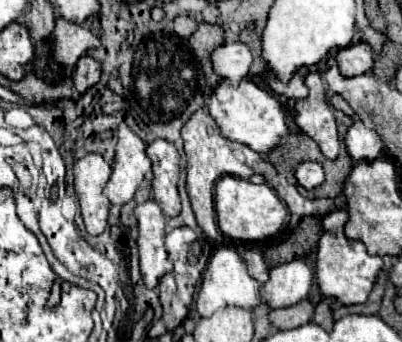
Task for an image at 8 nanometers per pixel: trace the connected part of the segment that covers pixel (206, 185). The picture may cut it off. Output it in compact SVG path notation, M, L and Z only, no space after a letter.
M198 110L192 114L192 118L186 122L186 126L182 128L182 140L184 140L184 152L186 152L186 158L188 158L188 164L186 164L186 188L188 188L188 196L190 196L190 202L192 202L192 210L196 214L196 220L198 220L198 226L204 230L204 234L210 238L210 240L216 240L220 242L224 236L220 230L216 230L216 218L214 218L214 184L218 182L218 178L222 178L224 174L232 174L232 176L238 176L238 178L250 178L254 174L260 174L264 176L264 180L276 190L276 194L286 202L290 214L300 214L300 210L308 210L308 200L302 198L296 190L296 186L288 184L288 180L278 174L274 170L274 166L270 162L266 162L260 154L256 154L254 150L250 150L248 146L244 144L238 144L238 142L232 142L232 140L226 140L220 136L220 132L214 128L212 134L208 134L208 128L214 126L212 124L212 116L206 112L206 110Z

